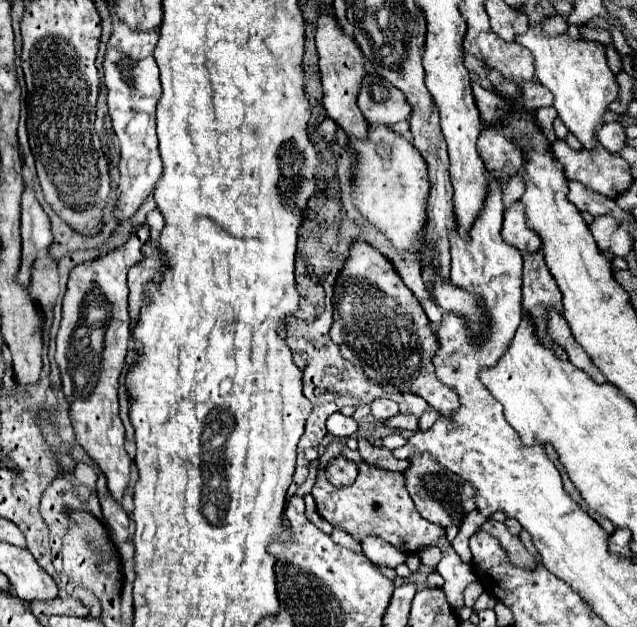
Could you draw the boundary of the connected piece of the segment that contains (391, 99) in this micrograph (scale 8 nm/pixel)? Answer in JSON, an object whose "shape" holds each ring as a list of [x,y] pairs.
{"shape":[[[370,71],[362,81],[358,107],[368,123],[384,123],[384,125],[404,121],[412,113],[406,95],[374,71]]]}

